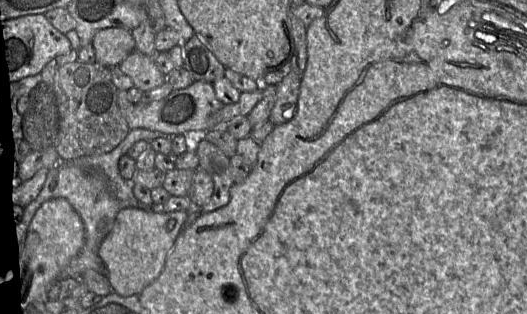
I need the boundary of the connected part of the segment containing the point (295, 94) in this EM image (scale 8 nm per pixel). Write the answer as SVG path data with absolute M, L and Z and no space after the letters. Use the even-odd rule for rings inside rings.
M287 68L283 80L276 86L276 102L269 120L275 125L281 125L293 118L297 109L302 77Z

